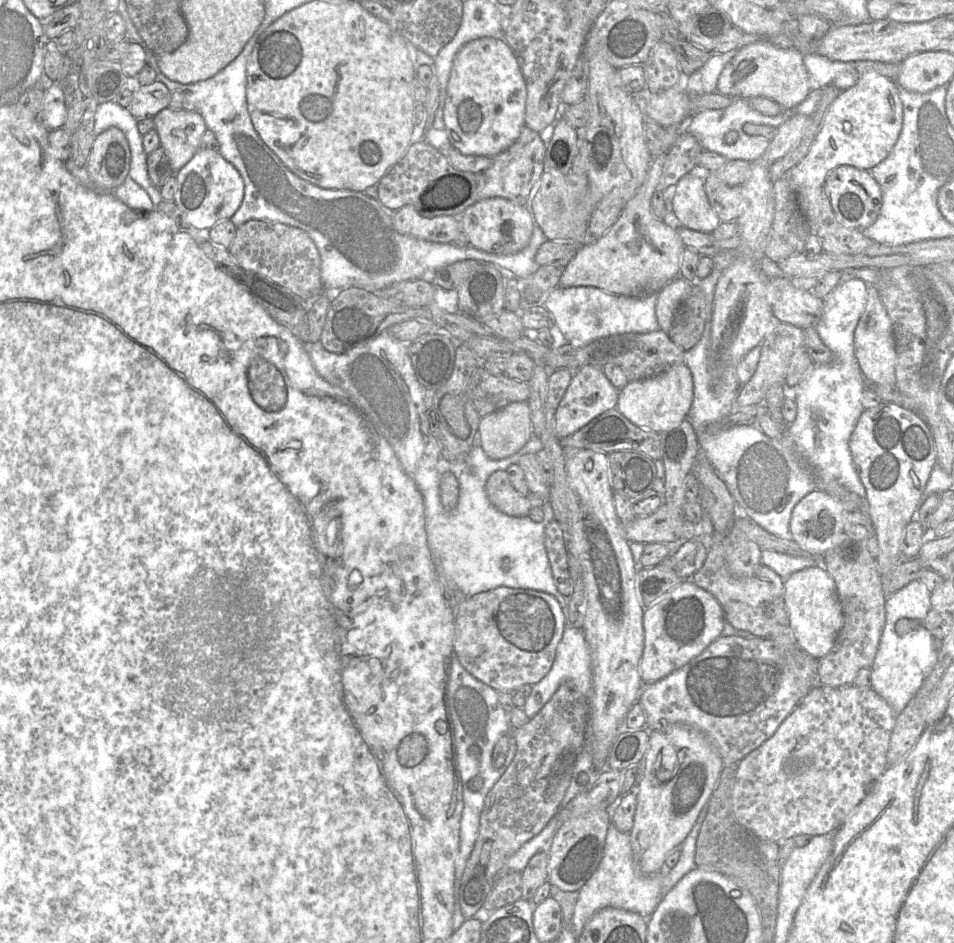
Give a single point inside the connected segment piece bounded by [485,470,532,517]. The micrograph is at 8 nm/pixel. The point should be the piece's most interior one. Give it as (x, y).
(503, 496)

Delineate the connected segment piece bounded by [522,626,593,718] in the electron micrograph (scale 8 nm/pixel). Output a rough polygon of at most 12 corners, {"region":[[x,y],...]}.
{"region":[[566,626],[550,671],[522,708],[534,717],[566,680],[591,702],[592,655],[582,628]]}

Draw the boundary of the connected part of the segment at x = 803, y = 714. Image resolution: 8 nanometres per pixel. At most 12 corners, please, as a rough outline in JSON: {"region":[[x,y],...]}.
{"region":[[814,686],[738,762],[757,839],[834,832],[887,769],[872,688]]}

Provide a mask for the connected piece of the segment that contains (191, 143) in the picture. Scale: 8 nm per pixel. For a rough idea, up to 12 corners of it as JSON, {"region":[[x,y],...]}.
{"region":[[165,108],[153,117],[174,173],[200,149],[197,111]]}

